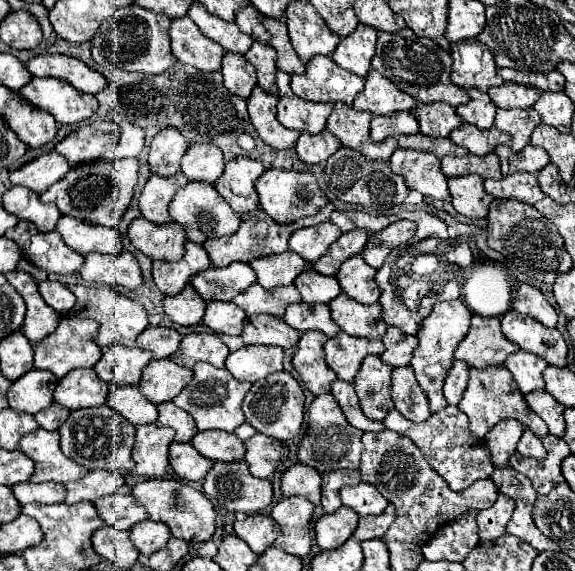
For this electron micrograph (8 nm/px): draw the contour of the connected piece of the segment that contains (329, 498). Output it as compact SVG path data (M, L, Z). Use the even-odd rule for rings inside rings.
M340 469L332 473L322 475L322 507L324 513L334 513L342 501L340 501L340 489L346 485L358 485L360 483L360 471L352 469Z

